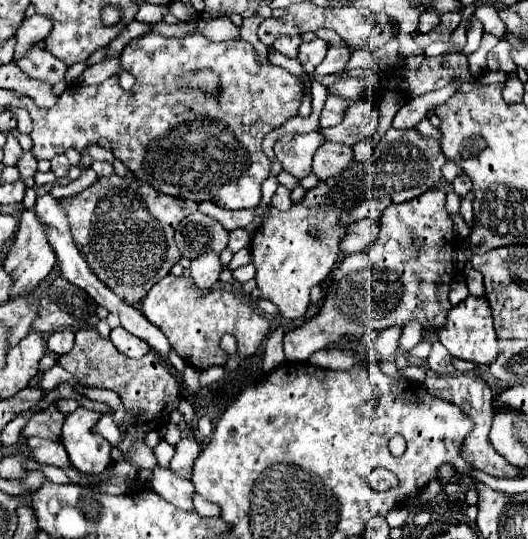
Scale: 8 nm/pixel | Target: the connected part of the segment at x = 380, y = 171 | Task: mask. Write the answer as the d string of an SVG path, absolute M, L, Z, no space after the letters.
M381 137L383 145L377 145L371 159L365 163L353 161L343 173L319 181L317 187L309 189L299 203L293 203L289 211L277 211L269 207L267 217L263 219L261 227L255 231L251 241L251 255L257 267L257 287L261 289L261 297L275 303L285 319L303 317L309 307L309 293L315 285L327 279L333 271L335 263L339 261L339 243L345 237L345 231L351 223L369 217L379 219L383 209L395 203L409 201L427 189L433 189L441 181L441 165L445 163L445 155L441 145L429 137Z

